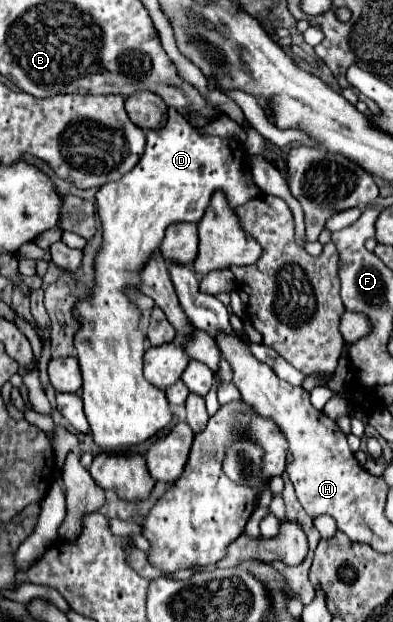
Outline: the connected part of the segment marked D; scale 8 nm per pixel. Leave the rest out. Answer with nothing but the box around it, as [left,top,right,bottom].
[75,107,261,451]

